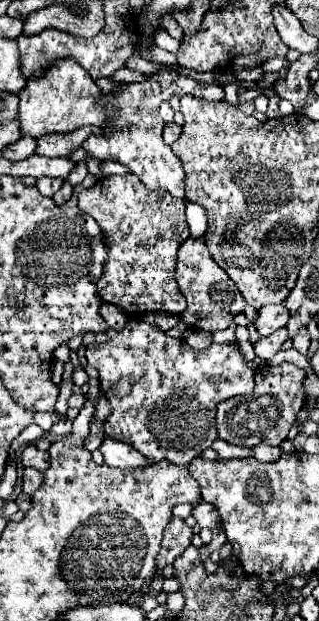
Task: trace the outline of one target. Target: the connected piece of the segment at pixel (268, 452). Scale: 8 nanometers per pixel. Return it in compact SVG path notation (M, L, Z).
M261 443L261 445L257 445L257 447L251 449L251 451L253 451L253 457L259 459L259 461L275 461L275 459L279 459L281 453L283 453L279 447L271 447L271 445L267 445L267 443Z

